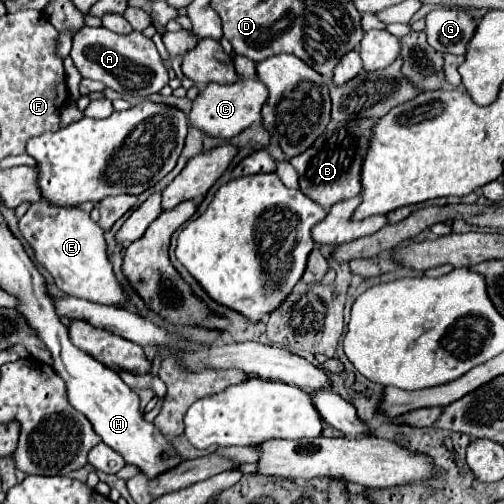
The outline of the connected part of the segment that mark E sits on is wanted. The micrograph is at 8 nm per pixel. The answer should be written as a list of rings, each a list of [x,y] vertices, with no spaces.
[[[37,201],[19,219],[19,231],[33,249],[33,259],[37,265],[47,269],[55,285],[73,297],[83,297],[101,305],[123,307],[129,303],[129,295],[123,291],[121,283],[113,273],[113,265],[107,259],[107,243],[103,239],[103,229],[91,221],[89,213],[71,207],[53,207],[45,201]]]

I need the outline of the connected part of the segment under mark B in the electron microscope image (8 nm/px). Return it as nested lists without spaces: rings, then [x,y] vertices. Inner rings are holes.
[[[351,119],[339,123],[331,121],[325,127],[325,133],[317,137],[313,147],[291,159],[291,165],[299,173],[301,191],[319,203],[325,211],[329,211],[335,203],[357,197],[361,193],[361,163],[369,151],[375,123],[377,119]]]

